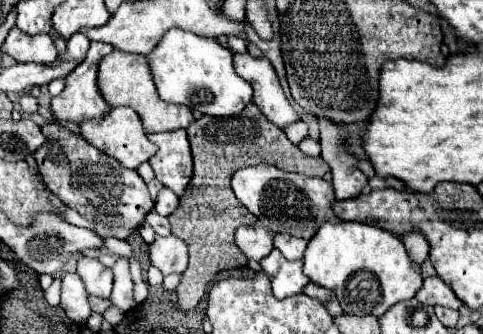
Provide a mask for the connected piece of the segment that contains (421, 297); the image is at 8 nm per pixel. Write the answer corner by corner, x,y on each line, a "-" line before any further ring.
437,275
435,277
427,277
423,281
423,287
417,291
415,295
417,301
421,301
423,305
443,305
449,309
459,309
463,303
461,299
449,289
449,285
445,285

